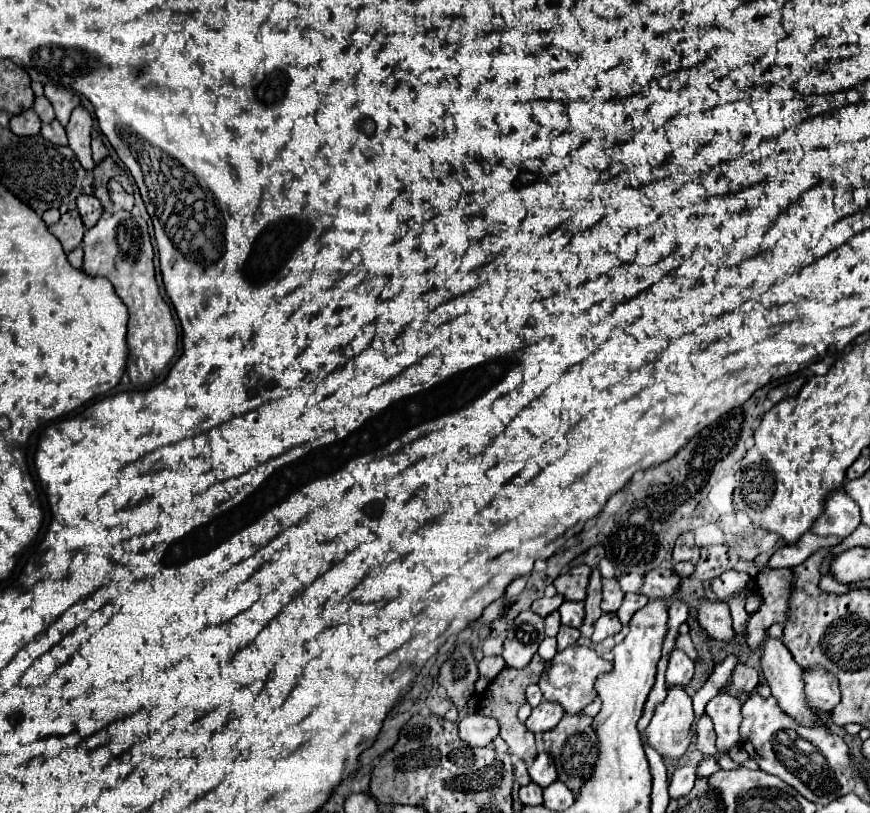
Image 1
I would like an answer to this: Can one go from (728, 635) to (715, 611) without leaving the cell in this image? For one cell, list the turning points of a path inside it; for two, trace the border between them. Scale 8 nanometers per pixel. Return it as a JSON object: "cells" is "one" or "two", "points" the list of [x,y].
{"cells":"one","points":[[726,619]]}

